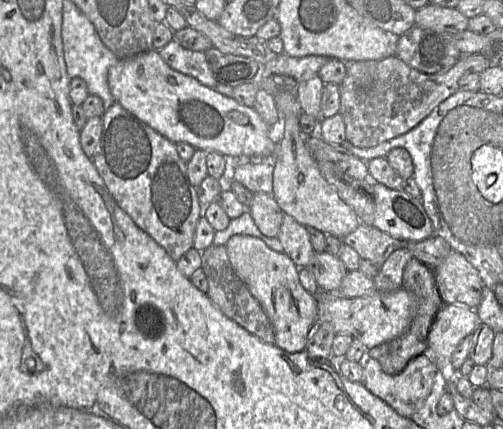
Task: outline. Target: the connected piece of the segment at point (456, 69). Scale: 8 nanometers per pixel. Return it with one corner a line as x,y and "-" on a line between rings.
394,55
378,61
372,83
368,88
357,87
355,77
347,73
339,85
339,113
346,126
346,139
356,147
372,148
403,135
457,92
459,80
467,72
470,71
465,57
461,57
444,73
427,74
412,68

